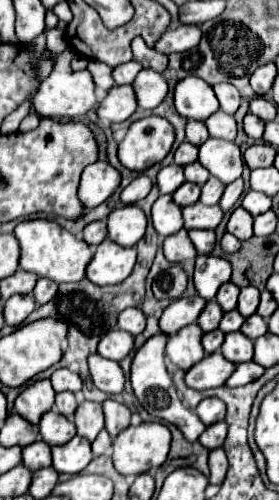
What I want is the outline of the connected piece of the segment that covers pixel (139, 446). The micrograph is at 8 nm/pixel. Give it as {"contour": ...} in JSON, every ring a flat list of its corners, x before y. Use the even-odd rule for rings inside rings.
{"contour":[[162,423,130,425,114,439,114,467,120,475,140,475,158,469,170,451,170,429]]}

